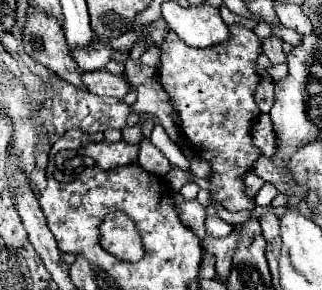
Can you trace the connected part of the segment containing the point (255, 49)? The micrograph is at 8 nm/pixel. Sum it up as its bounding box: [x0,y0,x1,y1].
[159,26,261,212]

